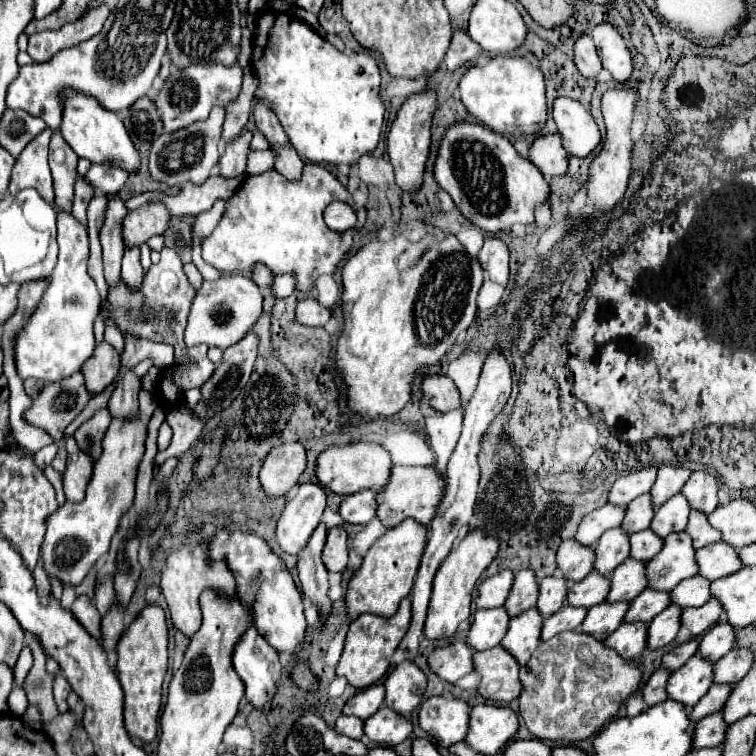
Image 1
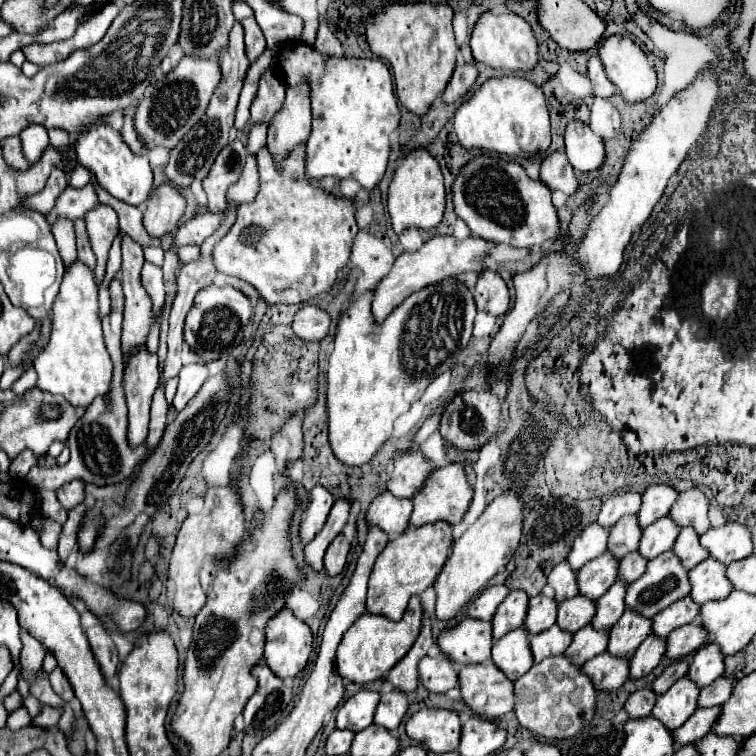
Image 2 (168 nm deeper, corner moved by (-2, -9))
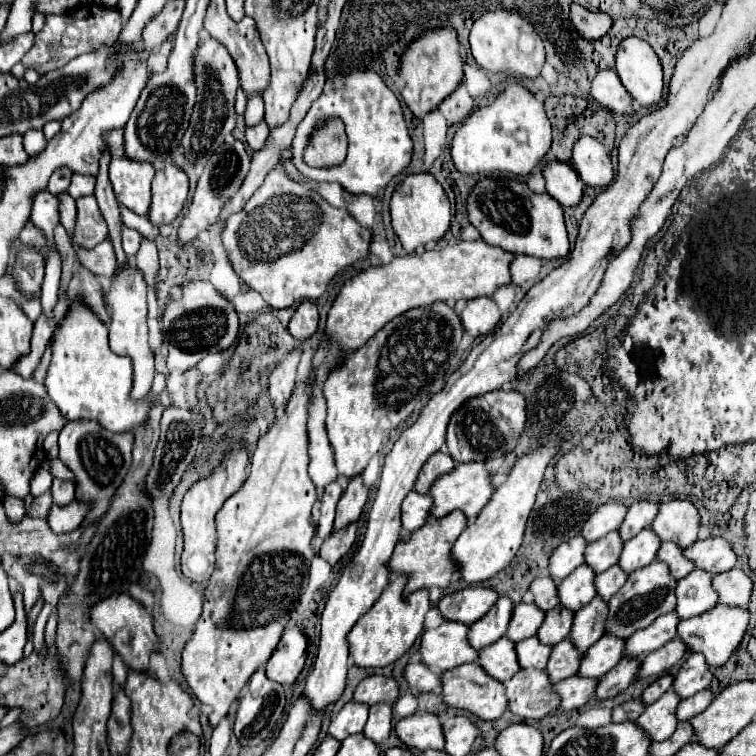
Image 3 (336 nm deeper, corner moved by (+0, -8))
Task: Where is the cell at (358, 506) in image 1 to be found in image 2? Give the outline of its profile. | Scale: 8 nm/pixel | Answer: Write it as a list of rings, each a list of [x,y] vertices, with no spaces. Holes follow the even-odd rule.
[[[382,492],[368,508],[368,524],[380,526],[384,532],[404,532],[410,522],[408,516],[412,514],[412,500],[410,498],[396,498],[390,492]]]

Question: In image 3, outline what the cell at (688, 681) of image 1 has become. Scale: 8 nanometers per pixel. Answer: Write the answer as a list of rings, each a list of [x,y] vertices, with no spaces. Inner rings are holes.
[[[670,689],[656,703],[648,705],[636,723],[648,733],[648,737],[652,741],[664,741],[676,731],[678,703],[680,703],[678,693],[674,693],[674,689]]]

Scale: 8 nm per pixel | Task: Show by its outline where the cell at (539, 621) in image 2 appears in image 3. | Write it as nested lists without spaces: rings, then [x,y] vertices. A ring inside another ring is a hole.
[[[534,603],[516,605],[510,627],[506,631],[506,637],[512,639],[514,643],[518,643],[526,637],[534,637],[536,631],[540,629],[540,625],[544,623],[544,617],[546,617],[546,613],[540,607],[536,607]]]

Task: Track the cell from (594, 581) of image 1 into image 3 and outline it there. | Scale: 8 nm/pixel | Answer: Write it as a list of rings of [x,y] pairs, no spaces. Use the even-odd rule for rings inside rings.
[[[554,607],[546,613],[546,621],[542,623],[542,629],[538,629],[538,639],[546,645],[556,645],[562,639],[568,637],[574,621],[574,611],[566,607]]]

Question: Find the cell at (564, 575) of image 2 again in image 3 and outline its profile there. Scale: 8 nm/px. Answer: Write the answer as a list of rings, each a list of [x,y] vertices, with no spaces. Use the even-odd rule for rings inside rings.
[[[550,575],[534,579],[530,585],[530,591],[534,593],[534,603],[540,609],[548,611],[552,607],[558,607],[558,585]]]

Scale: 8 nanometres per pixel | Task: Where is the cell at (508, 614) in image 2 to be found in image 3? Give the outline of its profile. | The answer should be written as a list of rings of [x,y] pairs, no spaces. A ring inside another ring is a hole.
[[[500,597],[496,605],[482,617],[482,621],[476,621],[476,625],[470,625],[470,643],[476,649],[484,649],[492,643],[496,643],[500,637],[506,635],[506,629],[510,625],[514,603],[508,597]]]

